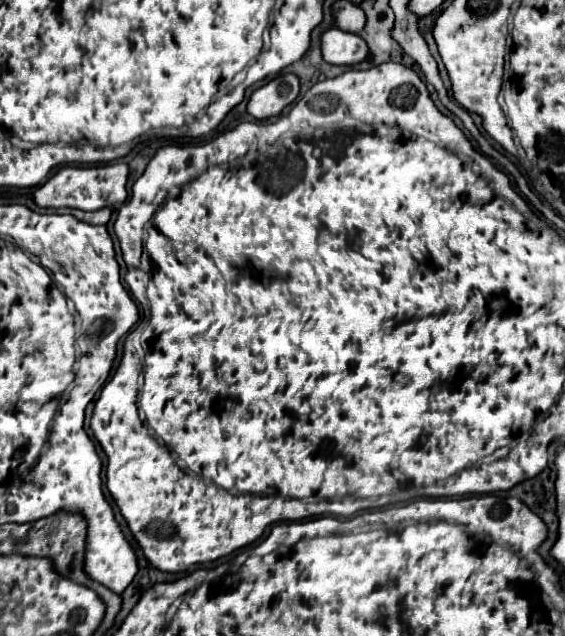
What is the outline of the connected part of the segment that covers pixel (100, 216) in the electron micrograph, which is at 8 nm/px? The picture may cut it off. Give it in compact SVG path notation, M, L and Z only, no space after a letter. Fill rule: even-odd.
M102 208L102 210L96 210L96 212L72 210L70 214L76 216L78 220L82 220L82 222L88 222L88 224L108 224L108 220L110 220L110 216L112 216L112 210L110 210L110 208Z

